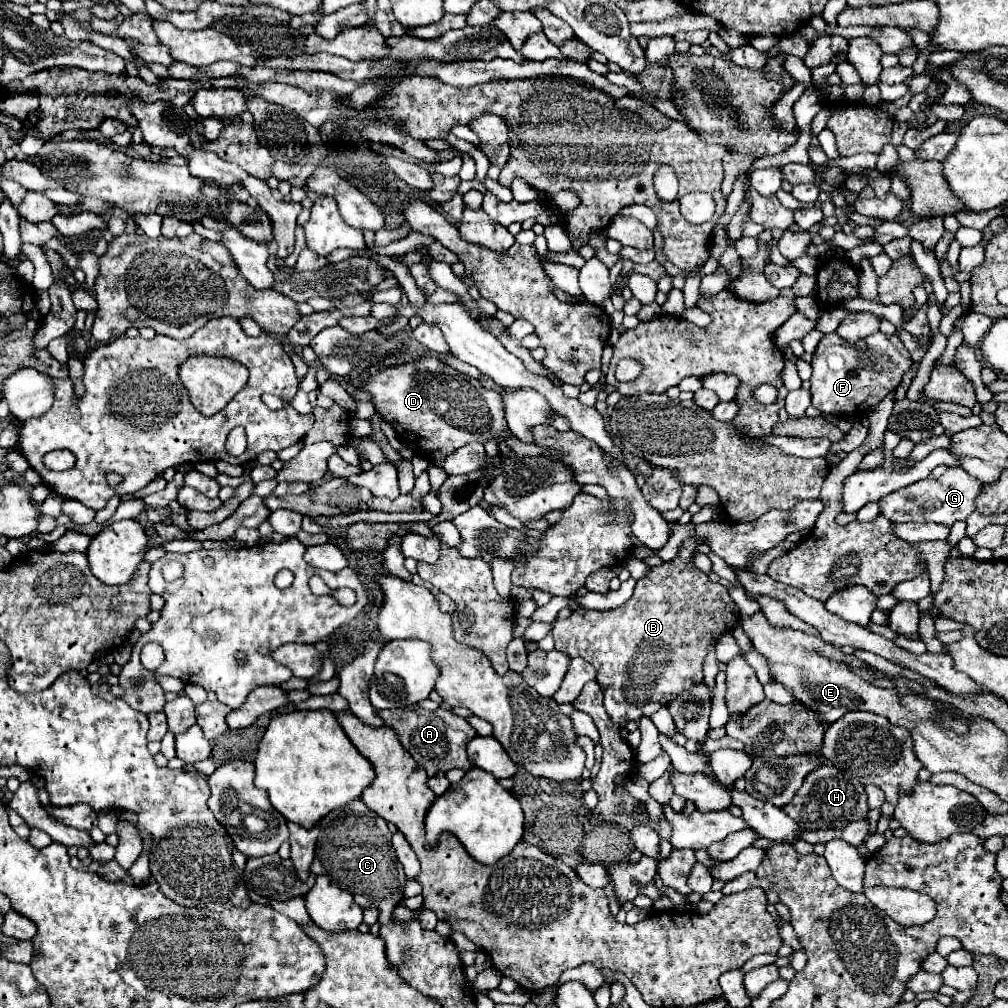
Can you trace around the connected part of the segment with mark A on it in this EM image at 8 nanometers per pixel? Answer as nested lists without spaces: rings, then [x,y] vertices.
[[[419,705],[415,707],[399,707],[399,709],[385,709],[377,711],[379,717],[389,725],[393,731],[397,731],[399,743],[411,753],[411,757],[427,771],[429,777],[435,777],[439,771],[449,771],[449,769],[463,769],[469,771],[473,765],[467,759],[467,741],[471,741],[477,733],[475,729],[459,715],[447,709],[437,709],[433,713],[421,709]]]

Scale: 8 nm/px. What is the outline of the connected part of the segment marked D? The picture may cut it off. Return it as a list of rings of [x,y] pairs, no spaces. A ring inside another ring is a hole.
[[[421,357],[417,361],[411,361],[411,363],[377,369],[357,389],[367,391],[367,393],[373,395],[375,409],[395,429],[401,443],[407,449],[411,449],[415,455],[425,457],[431,465],[441,467],[441,463],[445,461],[445,457],[449,453],[453,453],[455,449],[459,449],[459,447],[463,447],[467,443],[485,445],[489,439],[495,439],[497,443],[499,441],[505,443],[507,439],[511,439],[511,435],[509,435],[511,431],[509,431],[509,427],[507,427],[507,423],[503,419],[503,411],[501,411],[503,403],[499,399],[499,393],[481,387],[479,379],[471,379],[469,375],[459,373],[455,367],[443,363],[441,359],[435,359],[435,357]]]

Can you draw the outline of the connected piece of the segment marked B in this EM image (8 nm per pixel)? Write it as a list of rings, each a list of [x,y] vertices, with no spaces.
[[[685,539],[673,561],[653,567],[645,579],[637,581],[633,597],[623,607],[603,613],[577,611],[579,633],[585,639],[571,645],[587,645],[587,649],[567,655],[583,657],[597,669],[597,683],[605,693],[605,709],[619,727],[627,721],[649,717],[691,687],[693,681],[701,681],[707,649],[739,621],[737,605],[727,589],[711,583],[695,567],[695,543],[707,543],[707,539]]]

